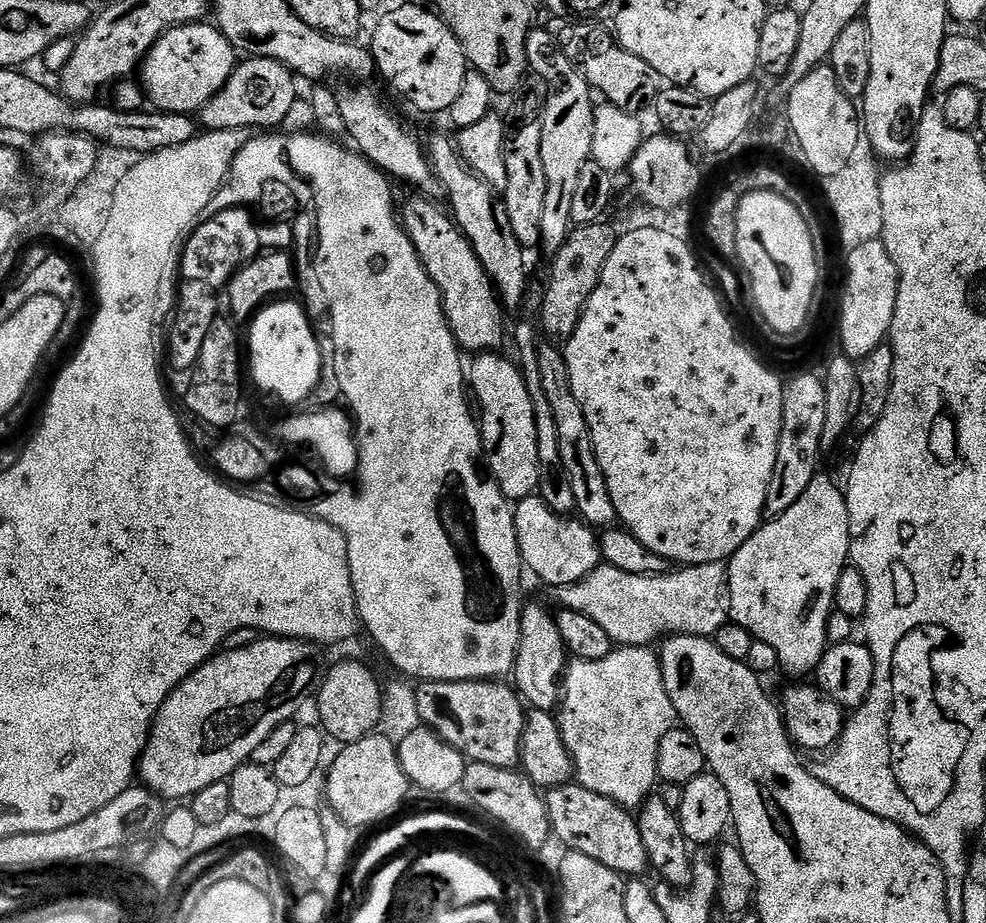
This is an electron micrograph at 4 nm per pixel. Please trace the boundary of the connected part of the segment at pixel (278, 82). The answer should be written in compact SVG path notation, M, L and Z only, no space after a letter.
M275 55L241 59L228 81L222 86L222 90L218 90L218 94L214 94L214 98L204 105L202 116L208 119L207 127L212 130L247 129L248 124L257 124L260 127L257 129L272 130L280 124L283 125L287 121L290 110L298 102L295 79L297 80L297 77L293 69Z

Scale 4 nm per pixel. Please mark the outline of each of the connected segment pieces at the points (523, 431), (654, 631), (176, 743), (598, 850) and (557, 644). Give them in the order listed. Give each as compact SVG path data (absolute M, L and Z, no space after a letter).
M496 350L479 353L476 360L470 364L470 388L480 399L480 408L484 411L484 420L482 416L482 435L486 441L487 447L491 449L490 460L492 456L492 468L490 464L491 475L499 482L500 489L503 490L508 499L515 502L523 496L533 495L541 487L541 462L539 460L539 434L538 422L536 421L537 401L532 401L532 392L528 389L529 381L526 379L521 365L515 359L507 360Z
M717 562L675 570L648 575L601 563L580 581L575 607L598 622L616 646L648 646L669 634L715 637L732 615L727 567Z
M268 634L253 644L221 651L189 674L169 694L158 710L156 721L152 723L152 732L148 735L148 745L144 747L138 769L142 780L144 776L143 783L153 792L176 802L181 799L179 796L195 796L197 792L210 786L210 782L228 780L237 768L252 760L254 750L258 750L258 746L266 742L266 738L276 727L293 719L292 715L303 706L308 691L317 687L326 664L312 656L311 647L311 643L300 638Z
M579 782L557 784L547 793L548 816L557 833L569 828L580 840L589 844L587 847L596 859L621 874L644 874L649 871L650 853L640 832L637 817L628 808L609 797L585 788Z
M525 603L520 613L520 649L516 652L514 677L527 703L543 709L552 706L548 704L555 705L561 699L562 681L569 663L570 652L560 633L557 617L540 604Z

